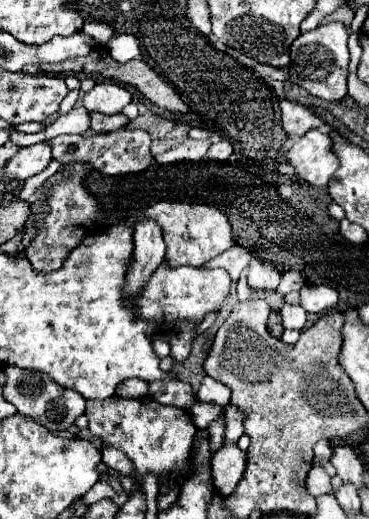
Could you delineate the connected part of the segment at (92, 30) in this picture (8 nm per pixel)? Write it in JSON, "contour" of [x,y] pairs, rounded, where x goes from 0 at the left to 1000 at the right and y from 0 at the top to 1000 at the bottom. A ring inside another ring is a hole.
{"contour":[[[233,39],[222,62],[238,66],[238,69],[249,69],[249,73],[260,73],[276,85],[287,85],[304,73],[304,66],[309,66],[304,54],[287,42],[271,42],[271,39]]]}

